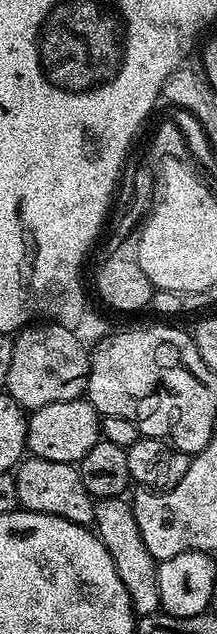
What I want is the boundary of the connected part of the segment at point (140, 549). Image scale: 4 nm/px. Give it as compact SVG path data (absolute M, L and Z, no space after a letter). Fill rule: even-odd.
M125 498L97 500L93 505L92 527L103 546L107 546L107 554L111 554L111 562L115 562L115 570L119 570L123 586L127 586L134 613L138 617L158 615L161 606L157 581L159 561L151 554L151 550L147 550L143 534L139 534L139 522L135 522L132 503Z

